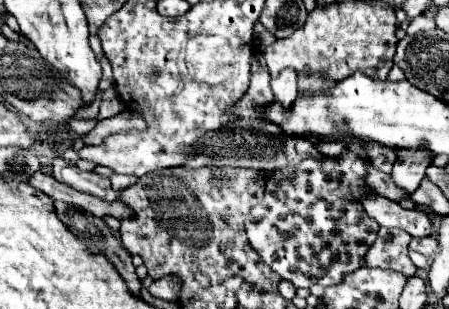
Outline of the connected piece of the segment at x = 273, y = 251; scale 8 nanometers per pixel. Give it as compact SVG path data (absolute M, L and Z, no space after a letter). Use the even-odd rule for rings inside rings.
M344 150L336 160L342 164L307 158L297 168L282 168L286 178L278 174L278 182L268 182L262 202L246 218L246 234L254 250L266 266L296 288L314 284L326 288L342 282L346 274L362 266L366 250L370 250L380 230L378 222L370 222L362 206L346 202L348 192L366 190L362 186L366 162L352 150Z

